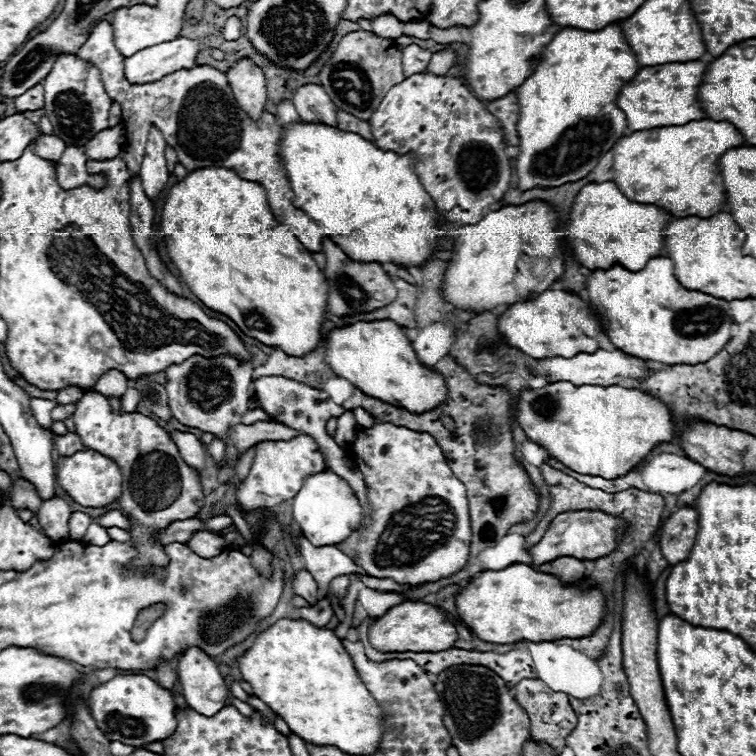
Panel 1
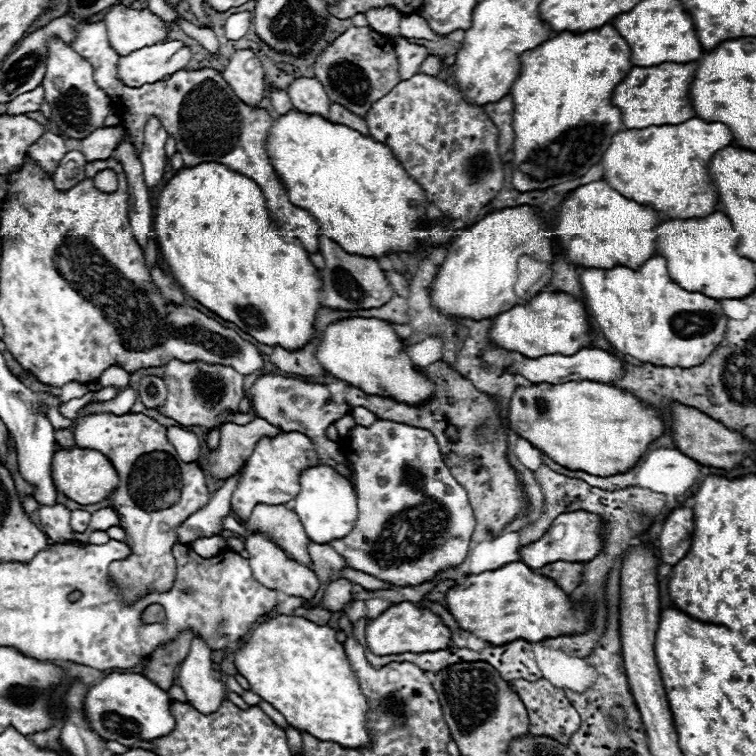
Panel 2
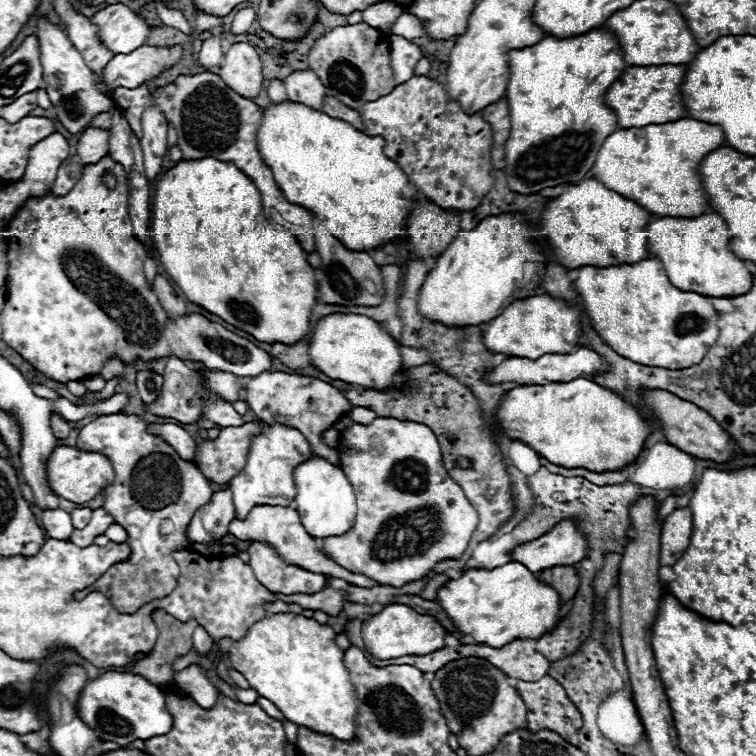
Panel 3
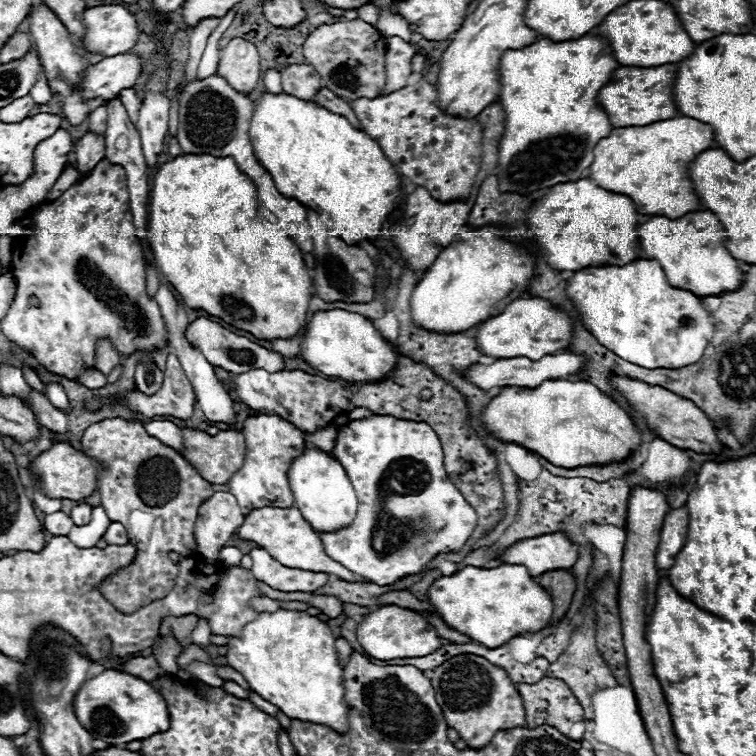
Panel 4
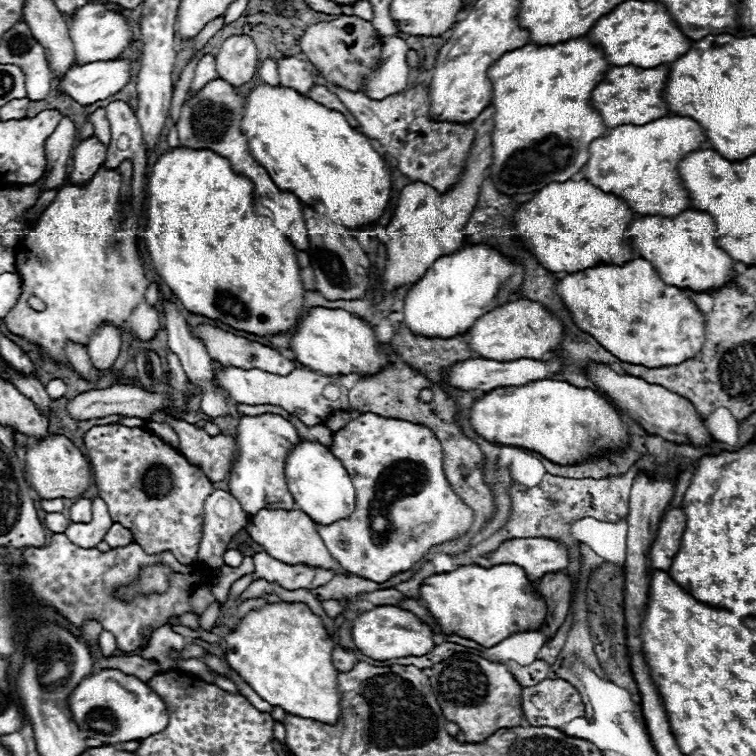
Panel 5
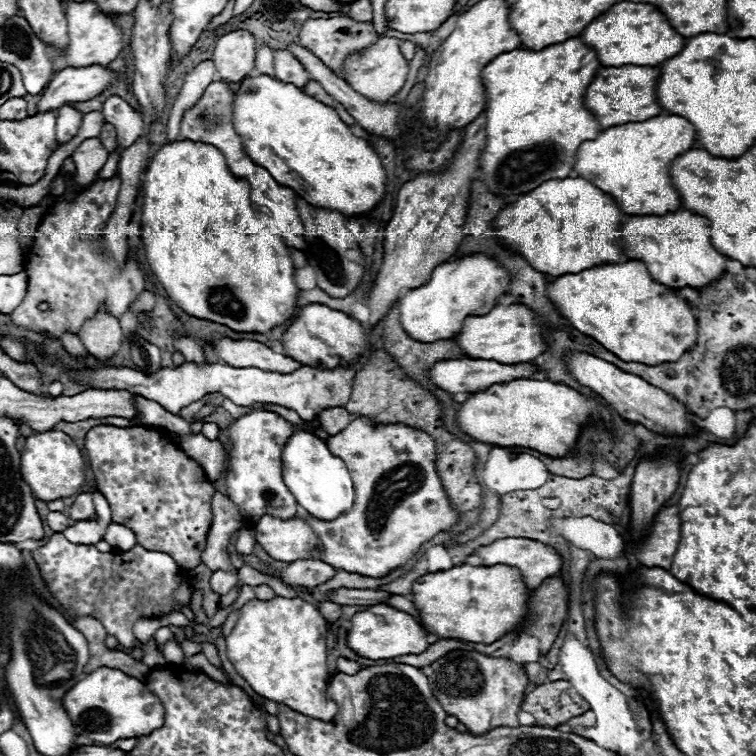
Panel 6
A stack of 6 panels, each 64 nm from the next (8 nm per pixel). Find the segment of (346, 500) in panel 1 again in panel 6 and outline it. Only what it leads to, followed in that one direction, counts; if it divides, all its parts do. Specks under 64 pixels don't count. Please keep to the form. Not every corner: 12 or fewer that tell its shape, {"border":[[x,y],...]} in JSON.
{"border":[[294,432],[282,474],[300,508],[336,520],[354,506],[344,462]]}

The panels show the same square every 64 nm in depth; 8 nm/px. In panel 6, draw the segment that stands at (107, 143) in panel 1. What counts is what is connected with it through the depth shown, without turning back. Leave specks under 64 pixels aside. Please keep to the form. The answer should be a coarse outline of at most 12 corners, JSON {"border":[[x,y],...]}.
{"border":[[98,138],[84,140],[72,160],[78,186],[88,186],[108,158]]}

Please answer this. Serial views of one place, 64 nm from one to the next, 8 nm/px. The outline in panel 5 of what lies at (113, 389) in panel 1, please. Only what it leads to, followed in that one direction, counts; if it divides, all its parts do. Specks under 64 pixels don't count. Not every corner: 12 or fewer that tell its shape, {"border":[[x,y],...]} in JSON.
{"border":[[114,326],[90,336],[88,354],[98,370],[108,370],[122,340]]}

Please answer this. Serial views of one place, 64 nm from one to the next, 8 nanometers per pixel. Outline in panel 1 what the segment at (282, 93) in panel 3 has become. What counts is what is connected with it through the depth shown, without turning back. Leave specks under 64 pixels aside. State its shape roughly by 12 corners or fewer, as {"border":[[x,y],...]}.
{"border":[[290,102],[278,106],[282,126],[298,124],[300,116]]}

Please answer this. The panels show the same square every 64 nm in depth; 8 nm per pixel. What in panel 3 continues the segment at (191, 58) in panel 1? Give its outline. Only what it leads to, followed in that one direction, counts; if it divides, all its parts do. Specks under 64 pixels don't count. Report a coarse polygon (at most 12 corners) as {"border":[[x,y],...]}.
{"border":[[180,46],[116,54],[104,80],[138,88],[180,60]]}

